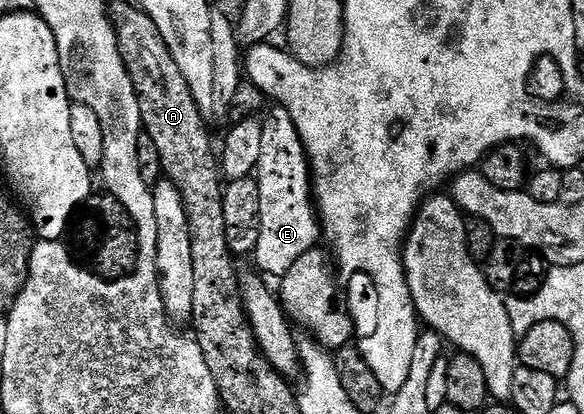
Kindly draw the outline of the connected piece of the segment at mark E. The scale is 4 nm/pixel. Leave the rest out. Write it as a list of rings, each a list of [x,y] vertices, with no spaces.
[[[272,169],[262,171],[264,204],[262,205],[259,239],[254,256],[256,256],[256,261],[263,274],[272,275],[274,279],[279,279],[287,271],[290,271],[290,267],[296,263],[301,255],[317,246],[318,235],[321,236],[322,227],[319,218],[314,215],[315,208],[312,197],[304,197],[304,195],[298,197],[296,195],[298,183],[294,183],[294,181],[304,179],[304,177],[296,177],[296,173],[288,173],[288,177],[282,179],[280,173],[272,175],[270,171]]]

